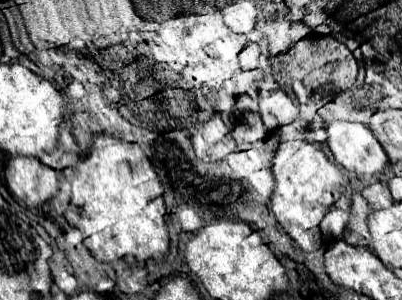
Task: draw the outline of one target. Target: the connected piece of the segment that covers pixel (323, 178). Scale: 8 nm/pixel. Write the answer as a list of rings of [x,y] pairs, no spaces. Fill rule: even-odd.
[[[286,141],[280,143],[272,165],[276,187],[272,193],[272,211],[282,229],[298,243],[302,251],[316,251],[320,247],[318,225],[334,201],[342,195],[342,179],[338,167],[312,143]]]

